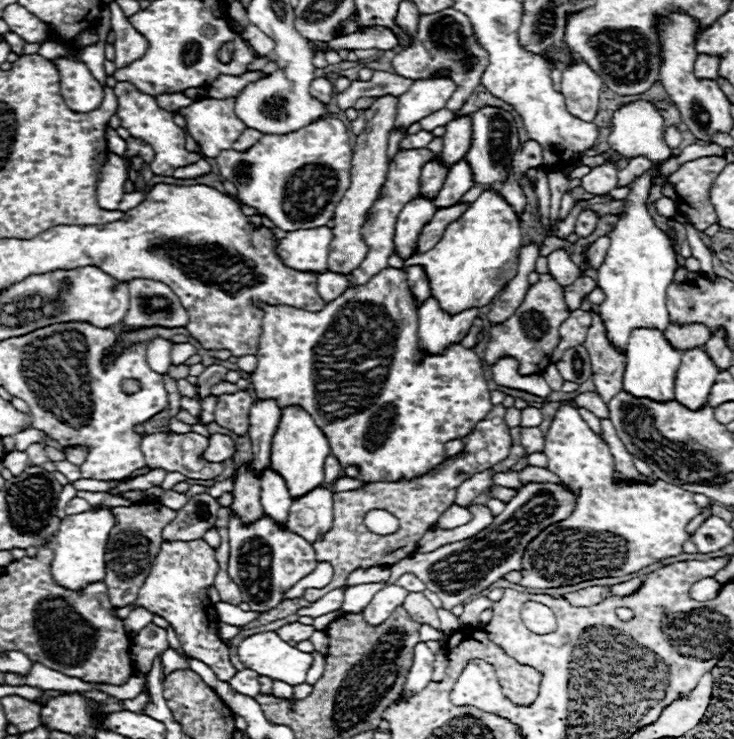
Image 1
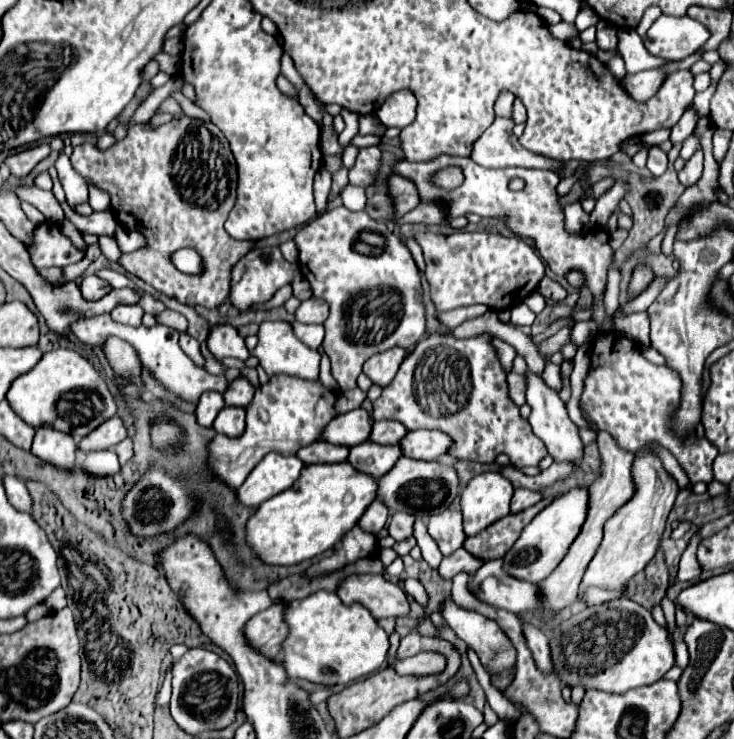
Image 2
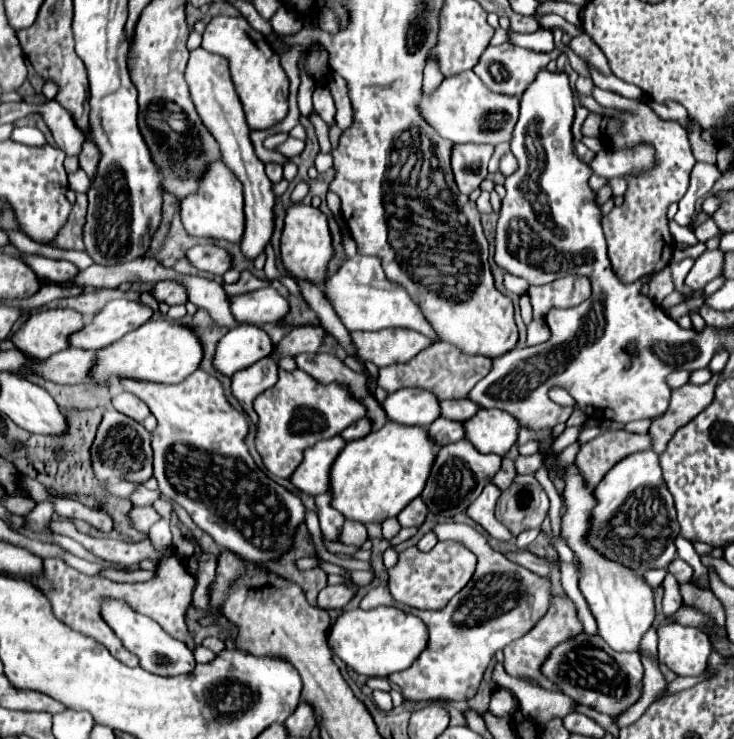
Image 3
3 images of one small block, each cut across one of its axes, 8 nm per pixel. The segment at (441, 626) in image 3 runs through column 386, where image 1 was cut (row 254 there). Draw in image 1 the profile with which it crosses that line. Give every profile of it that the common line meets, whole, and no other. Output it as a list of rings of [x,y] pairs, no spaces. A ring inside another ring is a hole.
[[[600,236],[600,238],[590,246],[590,250],[588,250],[588,262],[590,262],[592,268],[598,270],[598,268],[602,266],[602,262],[604,262],[604,258],[606,258],[608,246],[610,246],[610,238],[608,238],[608,236]]]

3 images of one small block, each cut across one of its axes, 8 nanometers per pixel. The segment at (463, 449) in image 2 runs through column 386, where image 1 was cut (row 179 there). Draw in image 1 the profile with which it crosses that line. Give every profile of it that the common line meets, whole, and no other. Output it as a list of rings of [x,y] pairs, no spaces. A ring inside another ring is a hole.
[[[414,148],[414,150],[398,150],[396,156],[392,158],[390,162],[390,168],[388,168],[388,174],[386,174],[386,182],[382,184],[380,188],[380,196],[378,200],[374,202],[374,206],[368,210],[366,214],[366,222],[362,226],[362,238],[364,242],[370,246],[368,248],[368,254],[364,258],[364,262],[360,264],[360,268],[356,268],[352,274],[350,274],[350,284],[366,284],[372,276],[376,276],[376,272],[384,270],[388,266],[388,258],[392,256],[394,252],[394,226],[396,226],[396,218],[398,214],[402,212],[402,208],[414,200],[418,196],[418,190],[420,190],[420,172],[422,172],[422,166],[430,160],[438,158],[438,154],[434,154],[432,150],[428,148]]]

